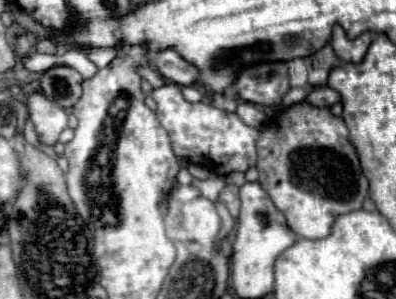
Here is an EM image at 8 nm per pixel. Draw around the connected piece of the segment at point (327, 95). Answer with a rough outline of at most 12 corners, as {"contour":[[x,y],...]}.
{"contour":[[332,88],[314,90],[306,98],[312,106],[324,108],[340,102],[340,94]]}

